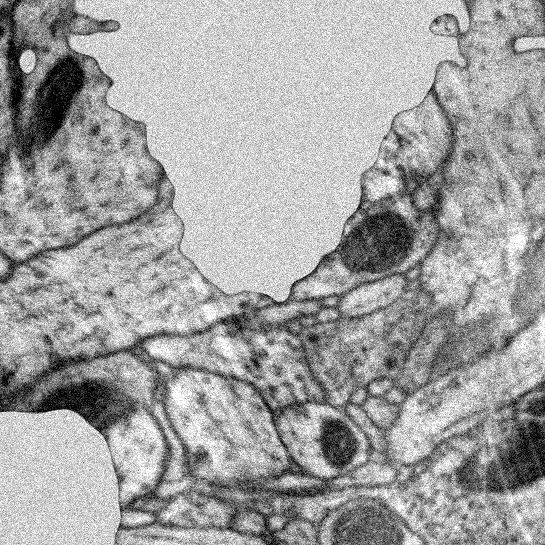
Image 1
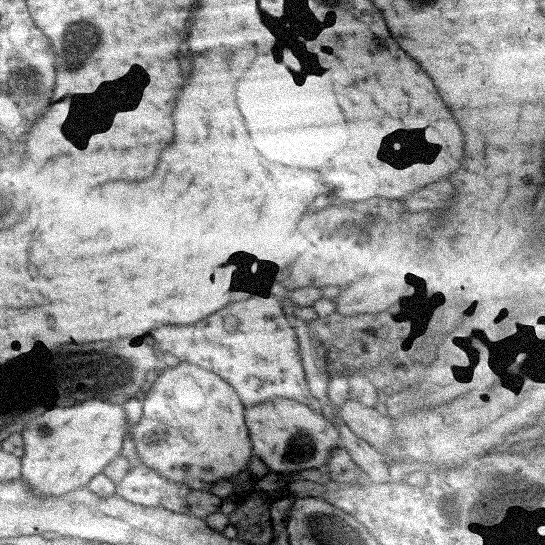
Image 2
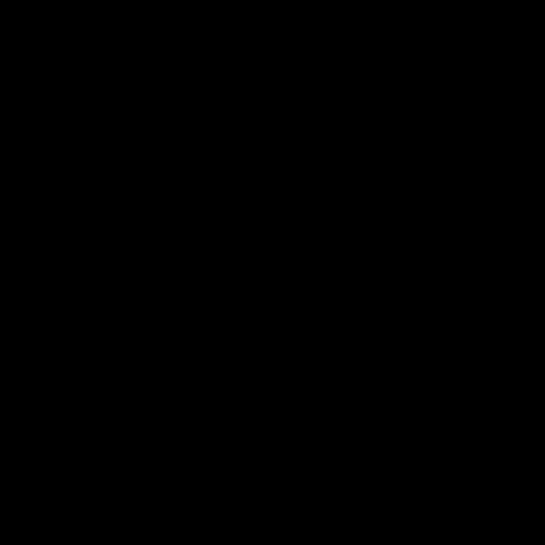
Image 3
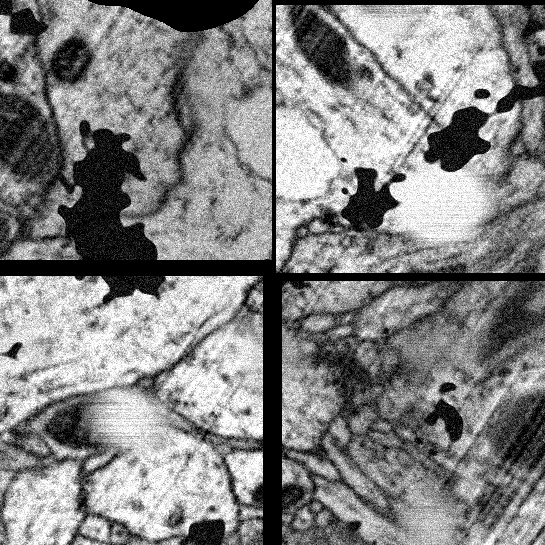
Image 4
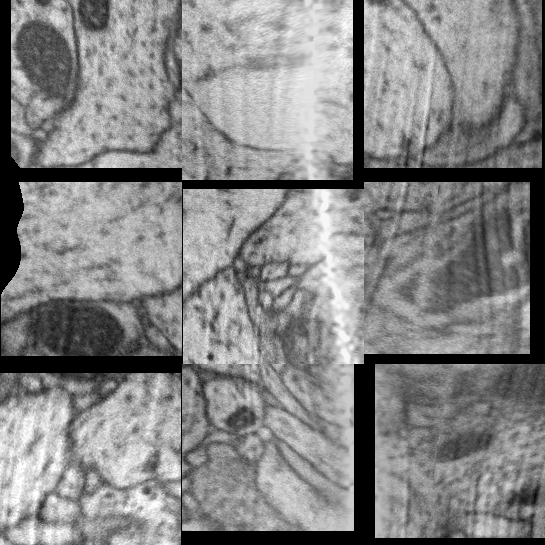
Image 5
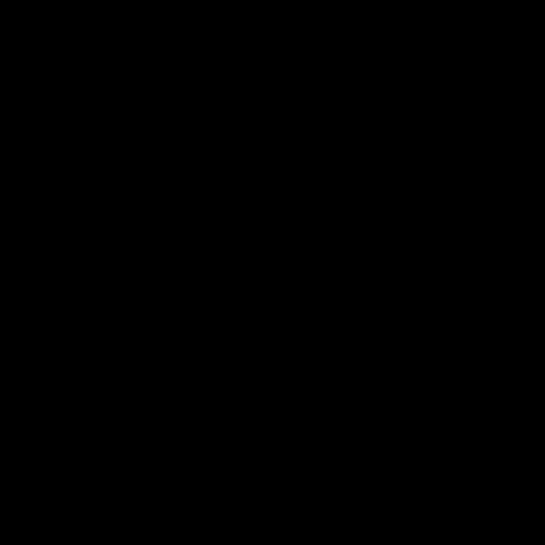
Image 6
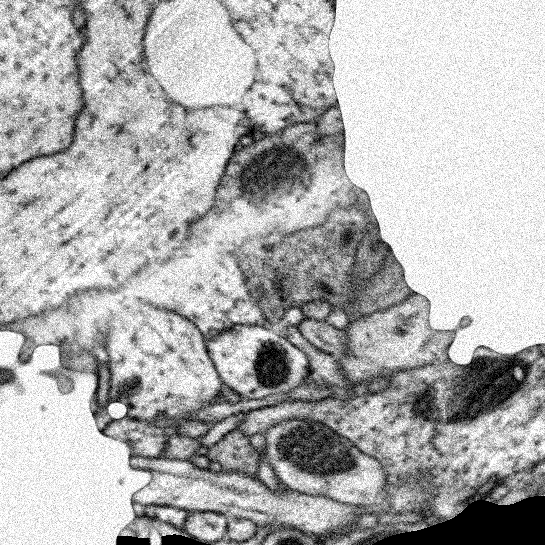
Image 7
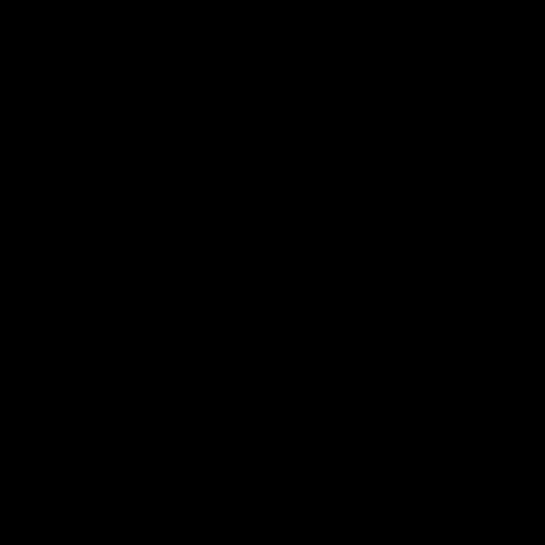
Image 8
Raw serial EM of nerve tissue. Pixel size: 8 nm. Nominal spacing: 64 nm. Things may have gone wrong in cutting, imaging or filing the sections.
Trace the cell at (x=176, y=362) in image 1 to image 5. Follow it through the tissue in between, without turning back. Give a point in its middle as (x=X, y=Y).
(x=214, y=340)

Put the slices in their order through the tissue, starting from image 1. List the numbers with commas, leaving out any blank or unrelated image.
1, 7, 2, 5, 4

